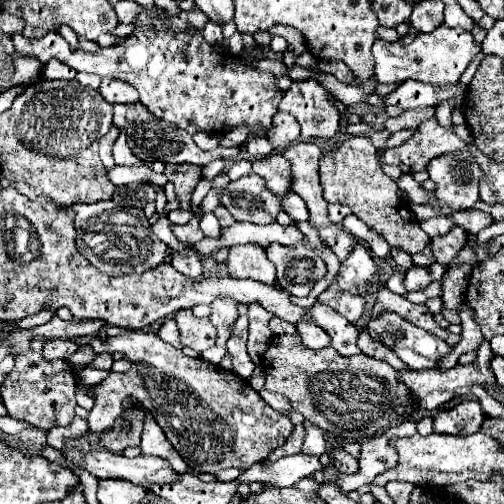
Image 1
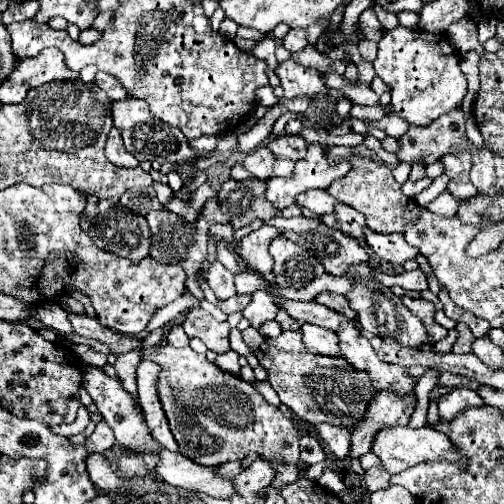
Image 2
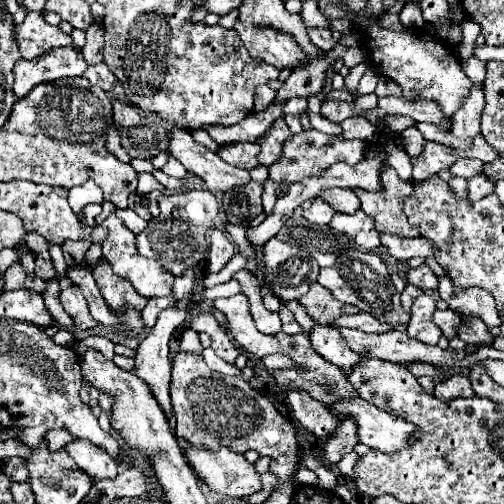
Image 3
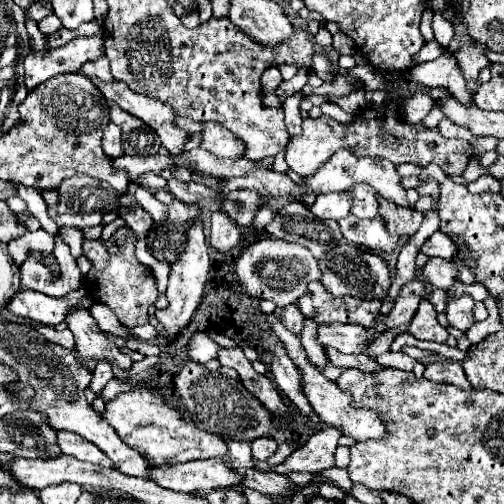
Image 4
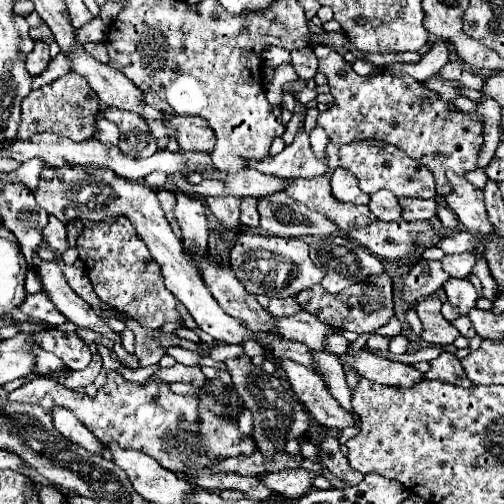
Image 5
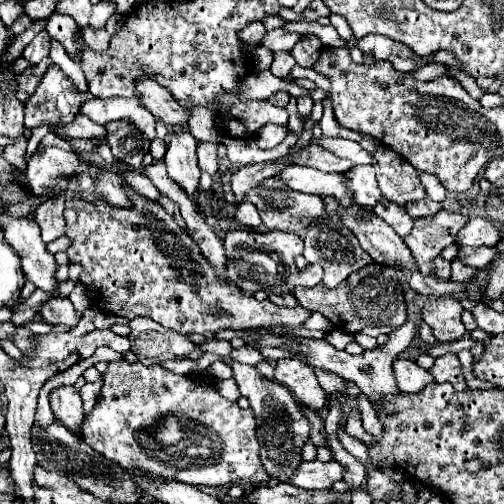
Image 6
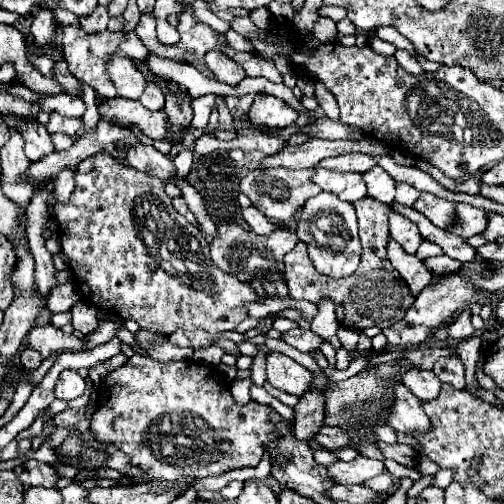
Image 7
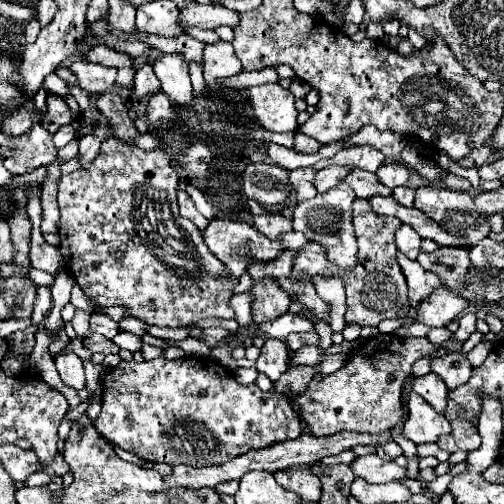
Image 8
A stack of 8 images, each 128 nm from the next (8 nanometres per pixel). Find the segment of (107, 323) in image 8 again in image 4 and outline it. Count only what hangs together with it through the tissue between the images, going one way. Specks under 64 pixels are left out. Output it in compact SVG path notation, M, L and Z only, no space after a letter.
M85 288L70 292L68 296L62 296L62 298L52 298L36 290L20 290L16 292L16 296L12 296L12 304L8 304L6 310L24 320L56 326L66 320L72 308L89 310L92 304L93 299Z

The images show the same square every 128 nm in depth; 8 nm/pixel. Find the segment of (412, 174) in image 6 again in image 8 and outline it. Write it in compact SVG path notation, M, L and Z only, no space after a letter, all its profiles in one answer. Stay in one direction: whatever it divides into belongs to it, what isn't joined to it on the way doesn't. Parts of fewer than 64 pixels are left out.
M400 186L400 188L396 188L394 192L394 198L402 204L402 206L412 206L412 202L414 202L414 188L408 188L408 186Z

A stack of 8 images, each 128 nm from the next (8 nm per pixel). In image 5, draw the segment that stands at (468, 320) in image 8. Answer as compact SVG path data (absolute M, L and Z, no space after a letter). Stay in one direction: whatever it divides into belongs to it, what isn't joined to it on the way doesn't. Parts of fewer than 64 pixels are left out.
M428 296L424 298L422 302L416 304L416 314L422 322L422 340L428 342L428 344L434 344L434 346L448 346L452 344L460 334L458 330L446 322L440 314L440 308L442 308L442 302L434 296Z

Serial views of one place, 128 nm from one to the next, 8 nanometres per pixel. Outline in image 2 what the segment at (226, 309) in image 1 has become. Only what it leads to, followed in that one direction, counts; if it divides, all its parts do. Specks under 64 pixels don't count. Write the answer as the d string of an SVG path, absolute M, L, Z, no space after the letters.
M214 260L208 268L206 274L206 282L210 284L210 288L214 290L218 300L228 300L232 296L236 296L236 286L234 286L234 274L228 272L218 260Z

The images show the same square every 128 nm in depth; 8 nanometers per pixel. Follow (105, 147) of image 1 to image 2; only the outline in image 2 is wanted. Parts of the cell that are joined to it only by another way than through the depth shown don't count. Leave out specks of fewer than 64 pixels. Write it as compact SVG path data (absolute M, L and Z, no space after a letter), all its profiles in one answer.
M112 128L110 134L108 134L104 154L112 164L118 164L118 168L134 168L134 166L138 166L138 160L124 150L122 136L120 136L120 132L116 128Z

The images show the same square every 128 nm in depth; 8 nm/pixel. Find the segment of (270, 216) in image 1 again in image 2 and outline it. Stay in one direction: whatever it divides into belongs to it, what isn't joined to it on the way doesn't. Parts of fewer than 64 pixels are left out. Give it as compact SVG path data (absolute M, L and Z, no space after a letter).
M248 178L242 182L226 180L220 186L218 202L222 212L230 216L232 228L242 228L256 218L268 220L278 214L276 208L272 208L272 204L266 200L264 192L266 182L256 178Z

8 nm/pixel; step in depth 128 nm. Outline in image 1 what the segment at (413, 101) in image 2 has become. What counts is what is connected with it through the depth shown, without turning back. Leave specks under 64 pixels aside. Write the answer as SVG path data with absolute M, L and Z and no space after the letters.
M444 24L431 33L418 33L414 42L408 46L402 46L400 42L390 44L384 40L376 40L372 48L372 56L376 62L376 80L384 84L398 84L408 78L430 84L456 84L478 52L480 44L476 40L465 40L464 29L449 28Z

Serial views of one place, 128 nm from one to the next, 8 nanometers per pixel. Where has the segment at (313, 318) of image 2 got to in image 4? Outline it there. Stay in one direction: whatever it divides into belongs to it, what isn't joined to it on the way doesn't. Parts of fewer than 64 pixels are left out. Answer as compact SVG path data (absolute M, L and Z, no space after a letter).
M412 280L410 284L406 284L400 292L400 296L396 298L396 304L394 308L384 316L384 318L376 318L376 324L382 322L386 330L390 328L398 328L400 324L406 324L412 320L422 296L424 296L424 290L426 290L426 284L422 280Z

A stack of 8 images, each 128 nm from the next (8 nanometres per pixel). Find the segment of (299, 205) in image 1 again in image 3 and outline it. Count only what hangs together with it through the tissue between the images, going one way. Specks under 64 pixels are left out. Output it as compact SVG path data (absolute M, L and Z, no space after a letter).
M328 188L320 192L320 196L316 198L328 202L336 212L354 214L356 210L360 210L360 200L356 198L356 194L350 188Z

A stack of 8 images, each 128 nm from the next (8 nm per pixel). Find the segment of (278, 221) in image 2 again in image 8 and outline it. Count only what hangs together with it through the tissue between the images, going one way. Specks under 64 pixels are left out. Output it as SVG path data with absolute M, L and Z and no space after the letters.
M392 162L392 164L384 164L380 170L376 170L376 178L380 180L380 184L384 184L392 190L396 186L404 186L410 178L410 172L406 166Z

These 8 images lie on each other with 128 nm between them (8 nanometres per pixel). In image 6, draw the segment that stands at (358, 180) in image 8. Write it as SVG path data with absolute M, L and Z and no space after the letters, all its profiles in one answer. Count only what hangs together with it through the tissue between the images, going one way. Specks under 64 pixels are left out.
M286 166L276 176L282 178L292 190L320 194L320 196L334 196L344 206L352 204L352 194L344 188L342 174L328 174L328 172L320 172L304 166Z

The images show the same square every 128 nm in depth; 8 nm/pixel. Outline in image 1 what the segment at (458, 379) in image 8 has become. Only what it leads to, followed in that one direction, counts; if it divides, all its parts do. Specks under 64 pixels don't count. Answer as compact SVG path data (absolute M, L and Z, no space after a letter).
M466 400L448 412L438 412L434 418L434 432L468 436L468 434L476 434L482 422L484 422L484 414L478 400Z

